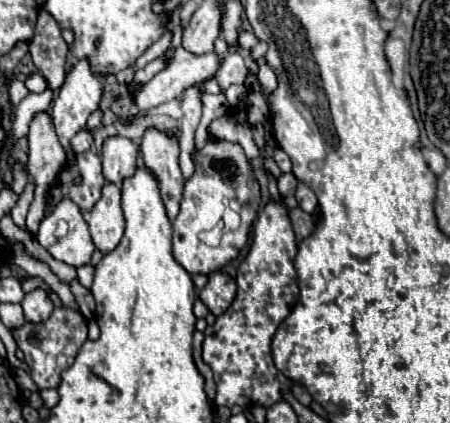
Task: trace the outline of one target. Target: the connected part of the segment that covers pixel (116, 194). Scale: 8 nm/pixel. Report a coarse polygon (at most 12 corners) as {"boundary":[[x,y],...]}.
{"boundary":[[102,188],[88,214],[94,246],[108,254],[124,234],[120,188]]}

